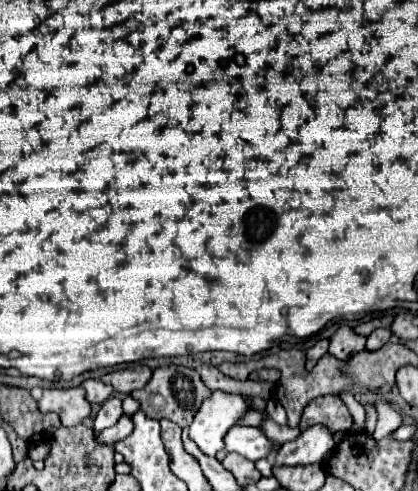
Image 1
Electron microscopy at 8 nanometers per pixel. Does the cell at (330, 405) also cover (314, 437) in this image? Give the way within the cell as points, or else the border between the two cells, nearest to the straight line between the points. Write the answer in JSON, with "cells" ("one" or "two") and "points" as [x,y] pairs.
{"cells":"two","points":[[299,432],[305,431],[307,428],[313,427],[314,425],[323,425],[326,426],[333,434]]}

